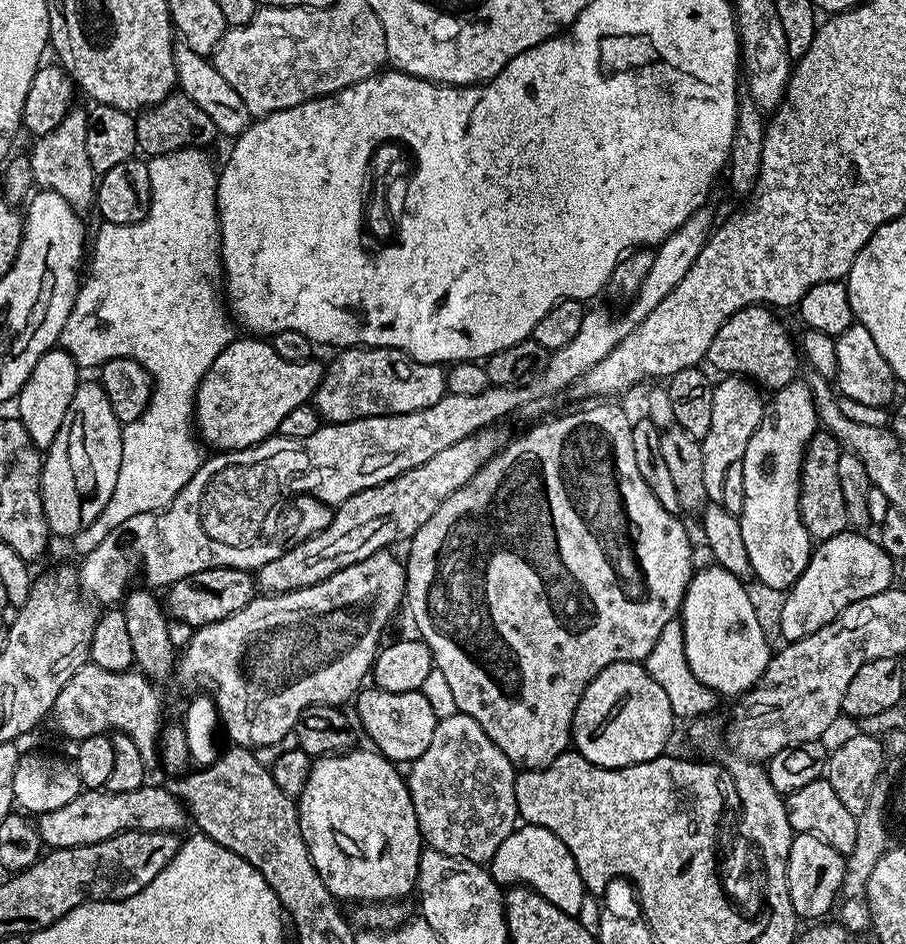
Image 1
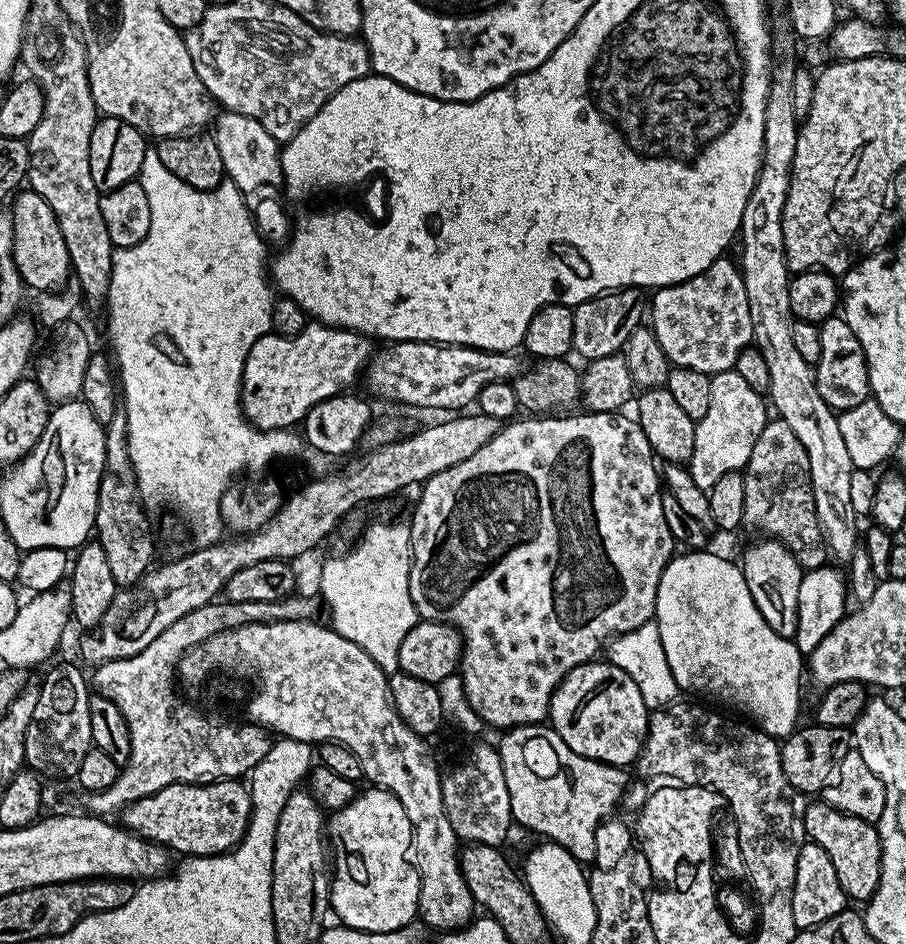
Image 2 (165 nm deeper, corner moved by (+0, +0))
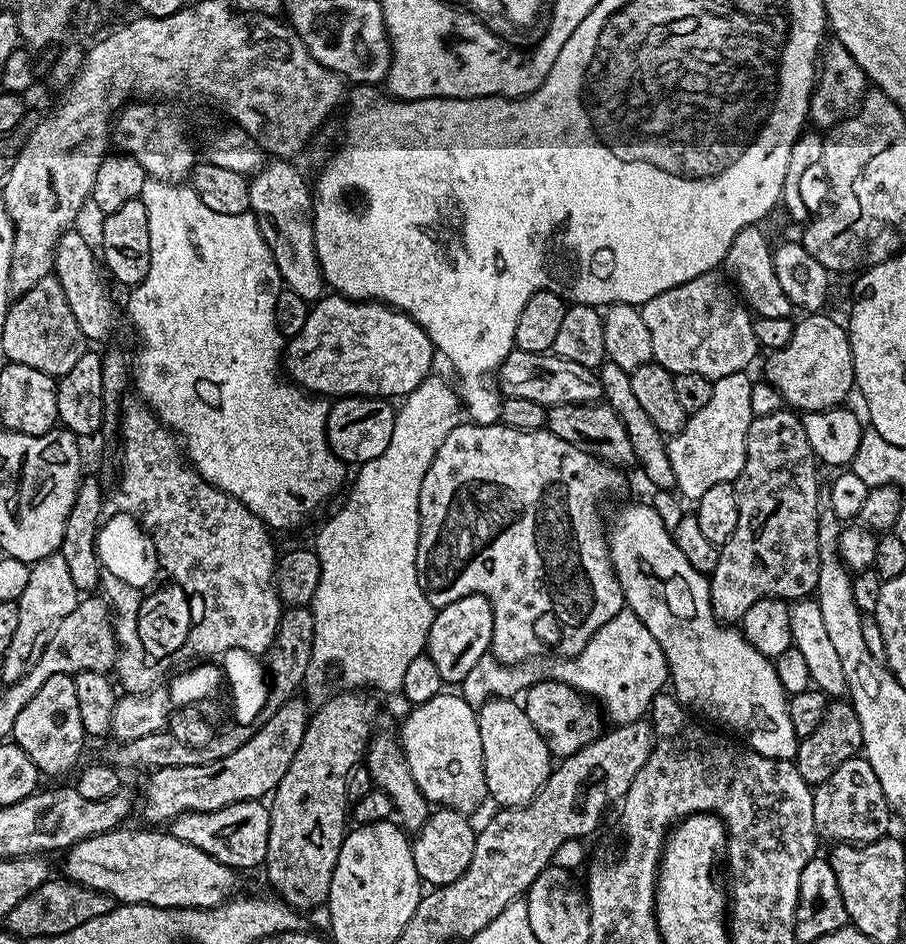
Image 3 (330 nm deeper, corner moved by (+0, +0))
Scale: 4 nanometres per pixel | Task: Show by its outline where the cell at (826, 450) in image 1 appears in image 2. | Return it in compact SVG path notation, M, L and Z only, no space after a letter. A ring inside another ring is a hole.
M769 419L762 434L758 434L758 442L754 442L754 450L742 471L746 482L743 527L761 532L761 537L780 541L805 570L824 566L830 553L814 506L810 458L806 458L802 442L798 442L794 430L790 430L785 420Z

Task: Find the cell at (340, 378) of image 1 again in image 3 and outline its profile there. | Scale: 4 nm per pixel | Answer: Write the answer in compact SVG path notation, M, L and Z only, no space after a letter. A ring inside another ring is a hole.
M517 347L500 363L498 387L501 397L526 398L547 409L556 404L595 404L604 395L599 375L593 369L578 366L578 362L570 362L552 352L527 352Z

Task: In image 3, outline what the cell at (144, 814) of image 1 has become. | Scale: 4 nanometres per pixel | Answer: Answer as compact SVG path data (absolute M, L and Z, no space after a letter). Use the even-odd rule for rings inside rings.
M251 800L234 802L234 806L222 806L222 810L187 812L171 821L170 831L174 838L182 838L182 842L190 842L190 846L206 850L210 858L228 868L259 869L266 858L266 846L270 838L270 808L267 803Z

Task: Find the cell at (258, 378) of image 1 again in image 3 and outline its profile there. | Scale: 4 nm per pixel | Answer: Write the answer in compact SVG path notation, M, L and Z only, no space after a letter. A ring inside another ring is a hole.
M324 294L311 305L306 326L287 341L282 368L298 388L320 398L378 396L403 398L433 371L434 349L426 330L404 312L379 302L357 302L339 294Z

